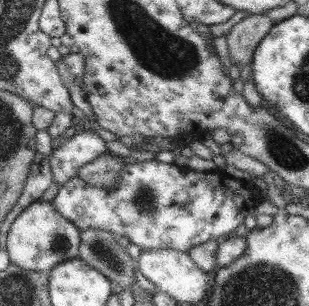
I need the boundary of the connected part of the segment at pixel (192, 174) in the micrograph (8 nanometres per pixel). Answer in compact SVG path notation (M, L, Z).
M138 161L126 164L120 170L118 183L110 189L93 186L82 178L70 178L51 200L55 210L72 222L80 231L88 228L108 230L111 234L127 236L132 244L141 250L157 250L172 248L189 253L194 246L203 244L211 239L226 238L229 232L243 224L246 216L256 216L256 206L265 198L251 182L230 177L222 172L199 172L173 163L154 161Z

